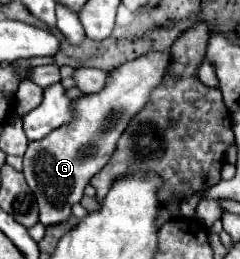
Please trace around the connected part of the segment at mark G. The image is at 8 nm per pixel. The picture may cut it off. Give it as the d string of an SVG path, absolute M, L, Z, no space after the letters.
M149 51L107 71L103 91L73 99L73 117L69 123L53 129L39 141L29 141L23 155L23 175L37 197L39 221L43 225L61 223L71 215L71 205L81 201L89 179L107 165L125 127L149 103L151 93L163 83L169 65L169 51Z

